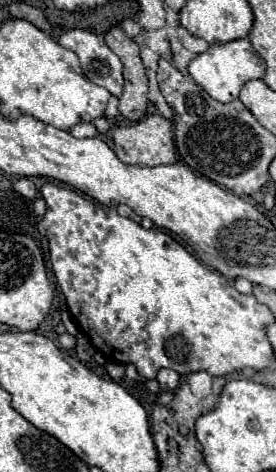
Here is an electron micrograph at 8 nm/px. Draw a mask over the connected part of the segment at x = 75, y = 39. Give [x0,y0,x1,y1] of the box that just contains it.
[59,30,123,96]

